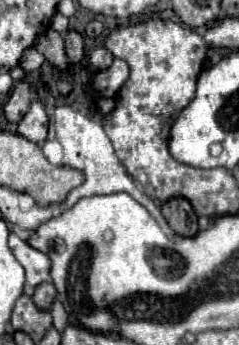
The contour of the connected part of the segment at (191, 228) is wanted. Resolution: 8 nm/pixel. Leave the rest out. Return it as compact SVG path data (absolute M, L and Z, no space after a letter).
M174 198L160 206L166 222L178 236L196 236L198 234L198 218L184 198Z

